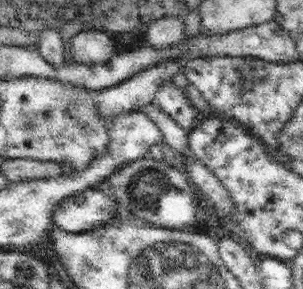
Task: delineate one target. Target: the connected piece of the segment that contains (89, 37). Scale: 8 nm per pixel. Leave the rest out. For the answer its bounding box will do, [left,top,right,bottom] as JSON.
[69,30,115,63]

